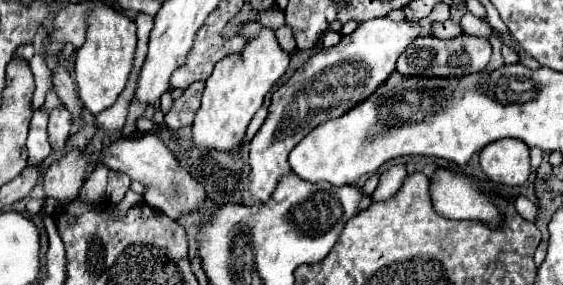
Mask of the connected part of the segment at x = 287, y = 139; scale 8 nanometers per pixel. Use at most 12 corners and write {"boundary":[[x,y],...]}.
{"boundary":[[364,21],[272,95],[250,141],[250,191],[270,201],[290,149],[364,101],[414,29]]}

